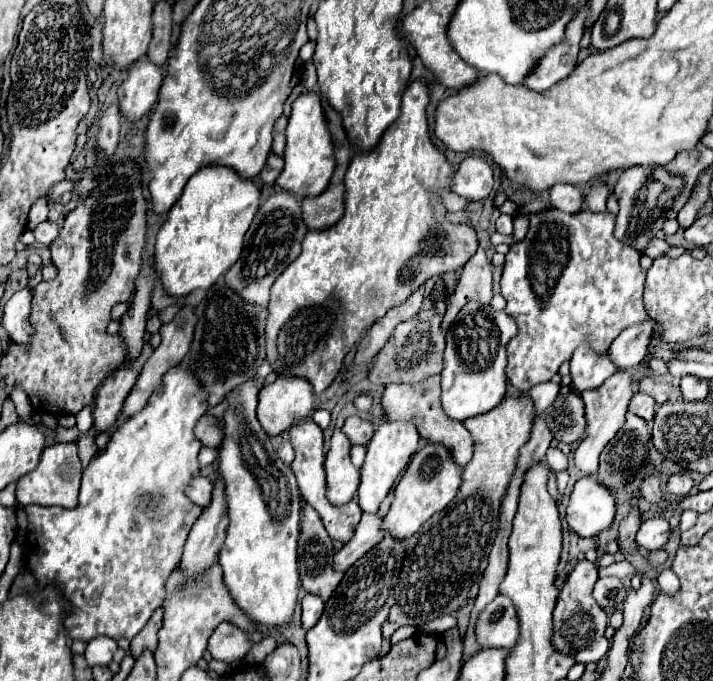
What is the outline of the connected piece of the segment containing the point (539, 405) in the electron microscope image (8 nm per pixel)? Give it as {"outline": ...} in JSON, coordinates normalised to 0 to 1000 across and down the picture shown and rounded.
{"outline":[[[770,559],[770,562],[762,562],[762,565],[753,565],[750,571],[745,571],[742,583],[750,589],[750,606],[756,609],[759,604],[764,604],[781,583],[781,574],[784,574],[784,565]]]}

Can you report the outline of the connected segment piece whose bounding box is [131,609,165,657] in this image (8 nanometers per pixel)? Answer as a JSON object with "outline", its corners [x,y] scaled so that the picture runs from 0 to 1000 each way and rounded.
{"outline":[[[220,894],[215,900],[215,906],[209,909],[209,915],[195,927],[195,932],[184,941],[184,959],[187,965],[195,965],[201,953],[209,953],[209,956],[217,956],[220,950],[220,927],[226,924],[229,918],[229,894]]]}

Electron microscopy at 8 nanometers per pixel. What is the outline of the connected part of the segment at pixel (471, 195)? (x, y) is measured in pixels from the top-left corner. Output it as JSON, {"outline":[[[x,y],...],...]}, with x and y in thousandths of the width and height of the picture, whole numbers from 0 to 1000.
{"outline":[[[655,228],[641,254],[635,280],[658,295],[677,295],[691,278],[691,242],[677,228]]]}

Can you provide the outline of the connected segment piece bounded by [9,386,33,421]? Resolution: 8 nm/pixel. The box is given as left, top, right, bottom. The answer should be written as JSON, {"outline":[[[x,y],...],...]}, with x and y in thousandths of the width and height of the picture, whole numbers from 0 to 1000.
{"outline":[[[22,567],[13,584],[18,589],[24,608],[31,618],[42,618],[46,608],[46,599],[41,592],[41,584],[36,577],[25,567]]]}

